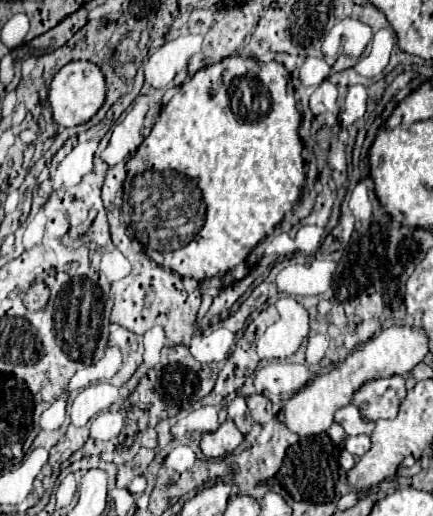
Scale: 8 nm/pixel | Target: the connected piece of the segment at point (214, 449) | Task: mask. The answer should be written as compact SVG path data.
M233 420L221 424L217 432L203 434L201 450L207 458L225 458L225 454L233 454L233 450L243 442L243 434L237 430Z

